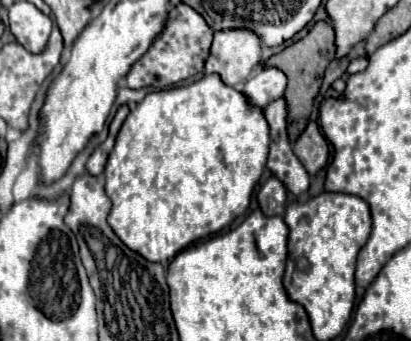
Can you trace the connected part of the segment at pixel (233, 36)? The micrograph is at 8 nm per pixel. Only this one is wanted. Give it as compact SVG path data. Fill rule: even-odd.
M217 31L205 61L205 73L217 73L225 85L235 85L245 81L259 65L259 55L261 43L253 31Z

